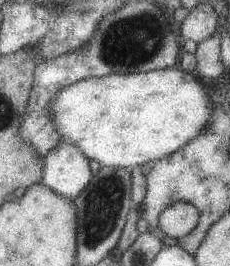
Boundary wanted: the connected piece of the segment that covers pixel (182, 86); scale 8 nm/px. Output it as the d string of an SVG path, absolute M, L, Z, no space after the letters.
M176 66L147 73L129 75L108 75L79 80L64 88L52 104L54 122L62 132L63 140L76 144L90 160L96 160L101 167L133 168L153 160L166 158L176 150L184 148L212 122L212 102L197 73L186 72Z

